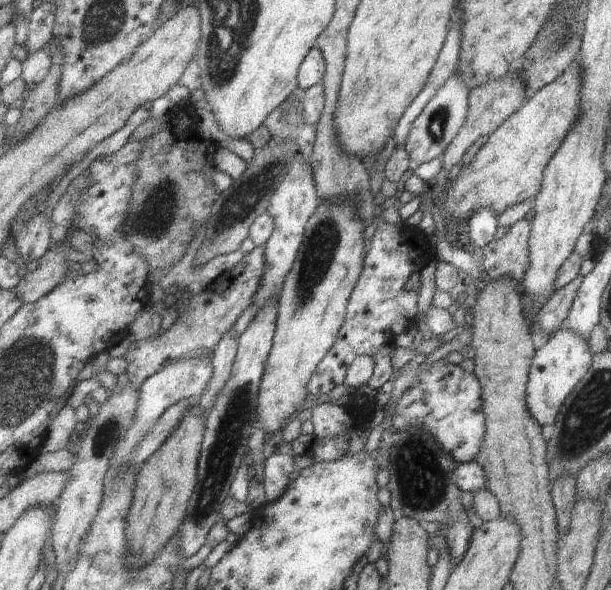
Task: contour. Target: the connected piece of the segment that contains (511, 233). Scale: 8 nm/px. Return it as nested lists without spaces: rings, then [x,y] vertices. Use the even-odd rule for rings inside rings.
[[[520,220],[500,239],[493,239],[484,249],[484,273],[490,280],[511,276],[522,283],[530,265],[531,222]]]

